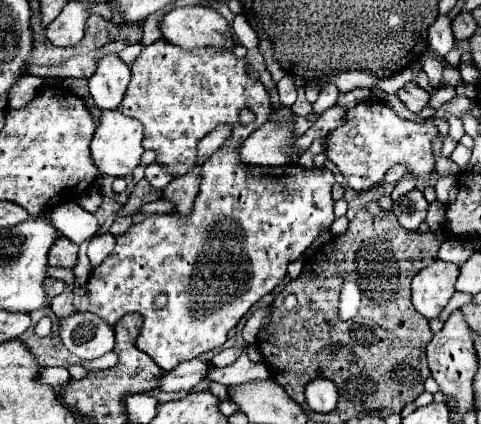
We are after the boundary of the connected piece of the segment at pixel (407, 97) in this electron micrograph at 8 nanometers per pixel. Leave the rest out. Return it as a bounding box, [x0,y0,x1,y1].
[398,83,430,113]

